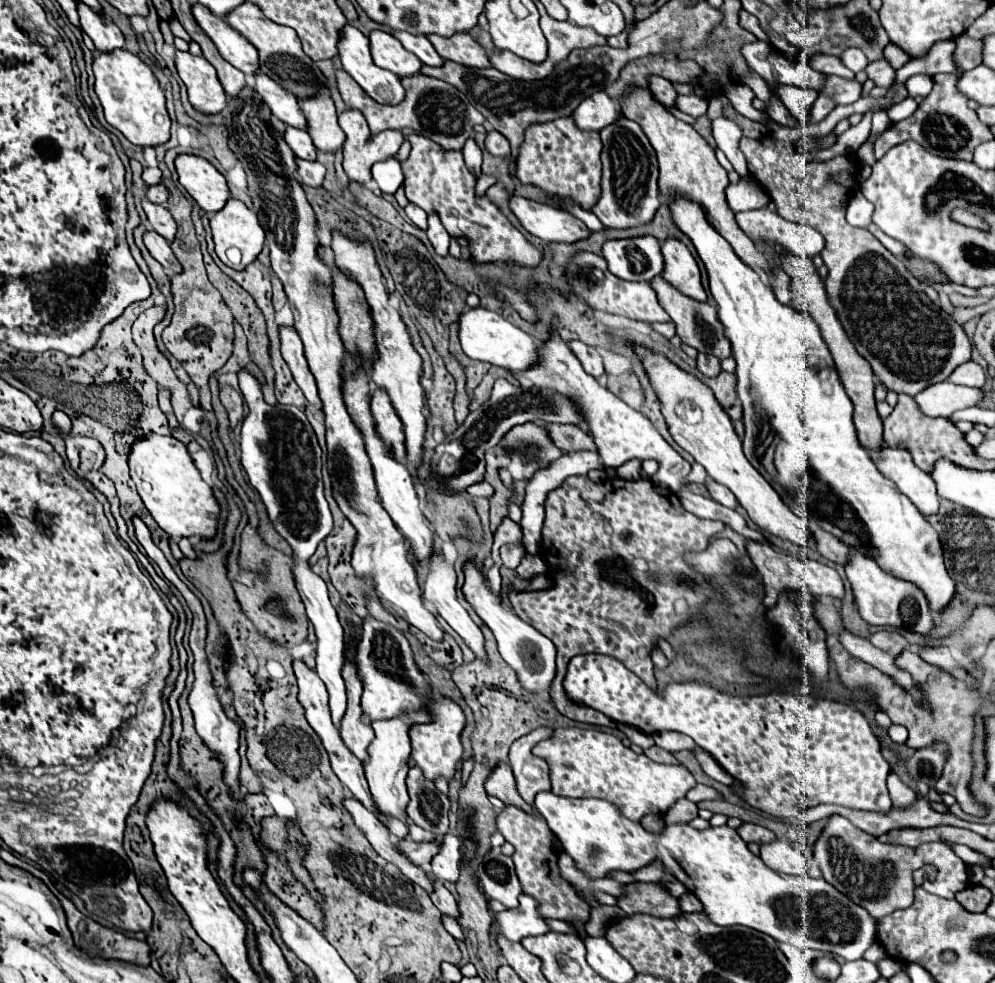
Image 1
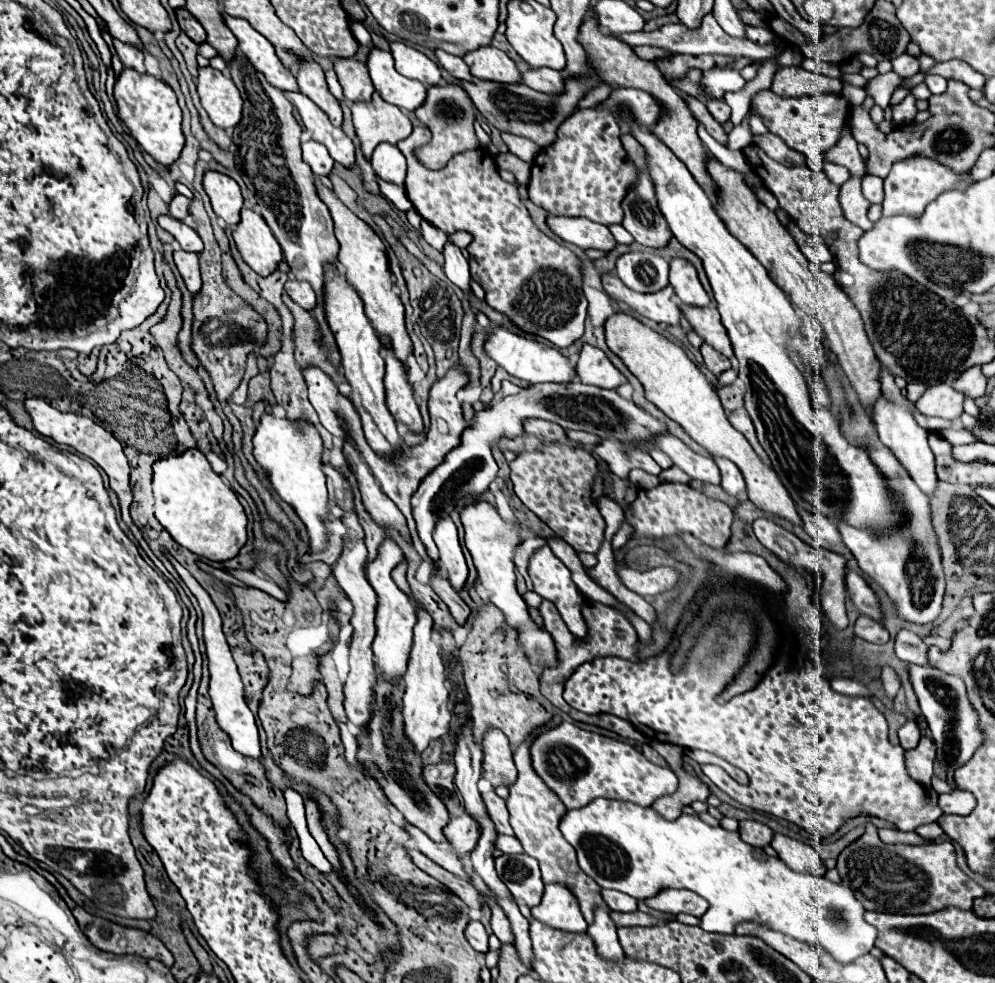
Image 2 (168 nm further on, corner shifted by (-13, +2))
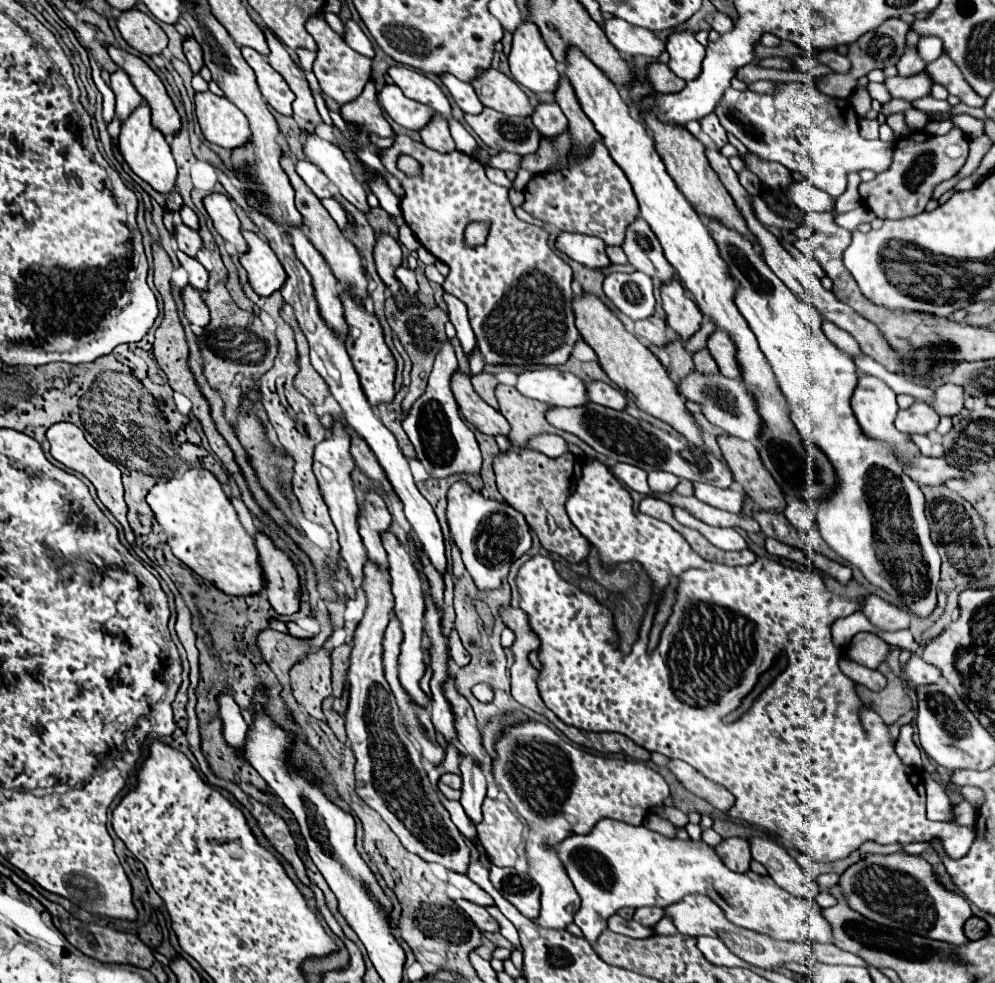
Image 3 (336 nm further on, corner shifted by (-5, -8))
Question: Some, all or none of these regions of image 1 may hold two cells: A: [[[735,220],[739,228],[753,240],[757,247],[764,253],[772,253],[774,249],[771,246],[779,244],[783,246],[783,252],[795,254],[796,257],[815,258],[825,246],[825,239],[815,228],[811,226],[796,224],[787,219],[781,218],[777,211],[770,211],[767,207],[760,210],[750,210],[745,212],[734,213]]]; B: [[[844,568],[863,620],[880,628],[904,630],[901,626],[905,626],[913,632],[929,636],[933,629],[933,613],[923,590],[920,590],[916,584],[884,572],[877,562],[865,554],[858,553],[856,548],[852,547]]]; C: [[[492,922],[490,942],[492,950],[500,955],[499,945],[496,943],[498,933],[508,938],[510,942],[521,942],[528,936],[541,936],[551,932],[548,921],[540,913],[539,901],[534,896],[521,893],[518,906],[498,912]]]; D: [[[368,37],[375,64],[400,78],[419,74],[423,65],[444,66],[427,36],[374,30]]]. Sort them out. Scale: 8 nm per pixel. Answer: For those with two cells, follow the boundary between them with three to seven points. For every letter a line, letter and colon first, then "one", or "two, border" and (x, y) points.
A: one
B: one
C: one
D: two, border (392, 32), (392, 35), (424, 64)

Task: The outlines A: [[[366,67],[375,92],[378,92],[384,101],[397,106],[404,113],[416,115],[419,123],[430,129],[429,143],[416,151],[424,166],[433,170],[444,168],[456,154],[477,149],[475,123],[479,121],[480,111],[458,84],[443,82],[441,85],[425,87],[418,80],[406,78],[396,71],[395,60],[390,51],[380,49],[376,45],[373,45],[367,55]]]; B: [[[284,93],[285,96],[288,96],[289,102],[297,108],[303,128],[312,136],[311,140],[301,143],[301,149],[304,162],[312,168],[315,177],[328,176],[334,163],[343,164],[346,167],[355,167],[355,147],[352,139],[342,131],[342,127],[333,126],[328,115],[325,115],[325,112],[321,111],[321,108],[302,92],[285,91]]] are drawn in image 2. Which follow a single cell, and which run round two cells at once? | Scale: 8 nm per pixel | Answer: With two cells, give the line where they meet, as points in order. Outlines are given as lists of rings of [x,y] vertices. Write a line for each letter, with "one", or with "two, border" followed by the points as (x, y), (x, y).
A: two, border (427, 87), (422, 103), (411, 113)
B: two, border (311, 139), (318, 141), (335, 162)

